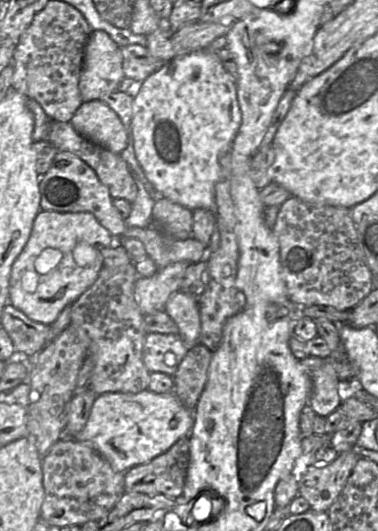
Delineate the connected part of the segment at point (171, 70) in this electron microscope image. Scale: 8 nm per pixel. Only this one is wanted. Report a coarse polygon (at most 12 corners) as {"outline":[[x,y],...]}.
{"outline":[[216,53],[177,56],[133,94],[153,189],[216,215],[242,123]]}

